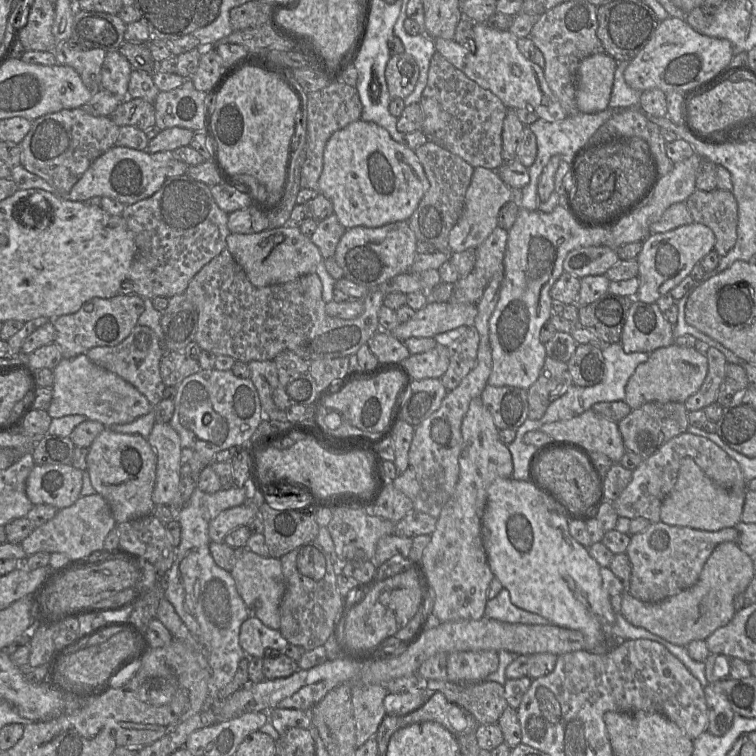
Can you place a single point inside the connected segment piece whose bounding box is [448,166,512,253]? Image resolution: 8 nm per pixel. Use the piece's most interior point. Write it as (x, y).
(487, 193)

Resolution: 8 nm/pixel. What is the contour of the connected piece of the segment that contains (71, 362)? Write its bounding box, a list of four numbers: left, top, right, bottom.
[47,354,154,427]

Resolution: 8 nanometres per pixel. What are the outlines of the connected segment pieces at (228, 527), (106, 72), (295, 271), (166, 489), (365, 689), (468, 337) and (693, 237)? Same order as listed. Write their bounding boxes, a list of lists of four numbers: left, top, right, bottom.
[[208,494,261,543],[101,51,133,101],[226,224,324,288],[147,422,185,512],[351,685,389,748],[440,326,480,392],[632,222,715,303]]

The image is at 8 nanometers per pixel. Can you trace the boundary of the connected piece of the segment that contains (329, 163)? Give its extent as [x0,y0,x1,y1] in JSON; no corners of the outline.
[318,119,429,229]

